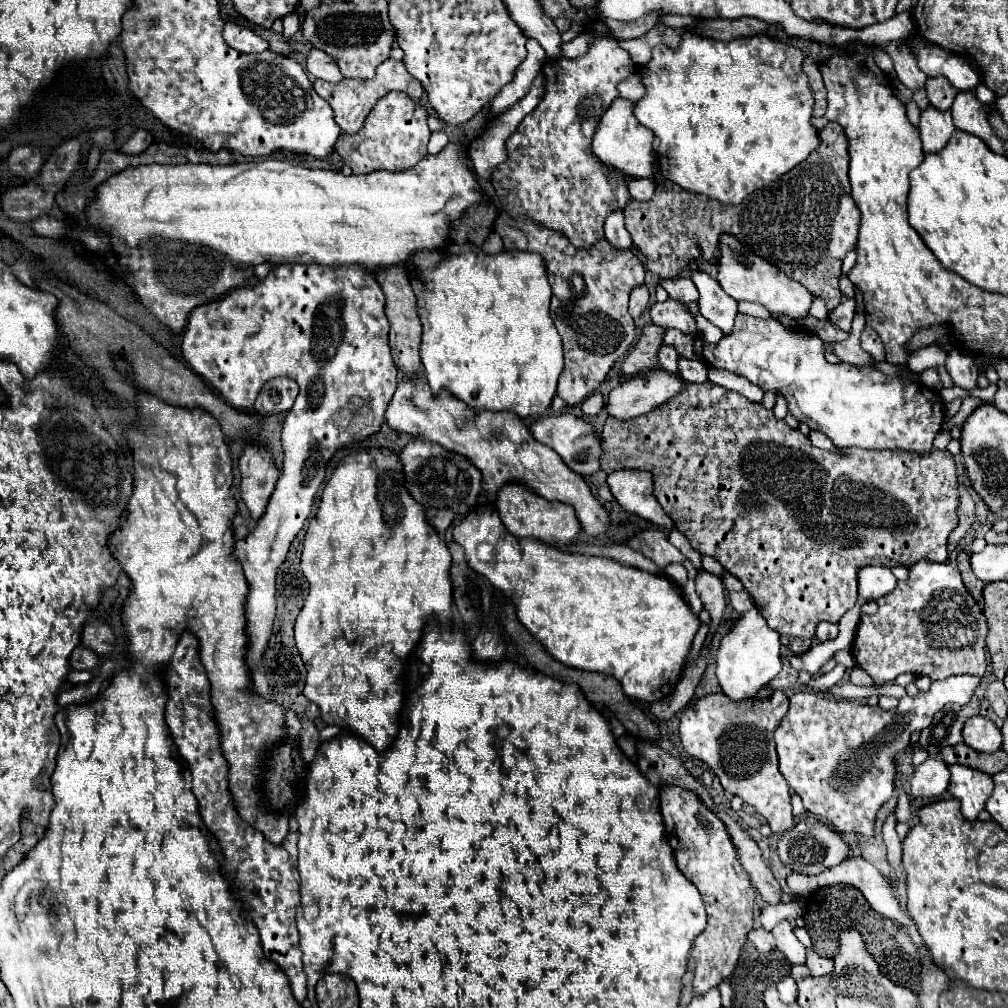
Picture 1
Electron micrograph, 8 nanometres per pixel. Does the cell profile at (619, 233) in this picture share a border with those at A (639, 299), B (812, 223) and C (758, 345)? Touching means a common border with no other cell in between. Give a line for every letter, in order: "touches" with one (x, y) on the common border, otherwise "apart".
A: apart
B: touches (627, 229)
C: apart

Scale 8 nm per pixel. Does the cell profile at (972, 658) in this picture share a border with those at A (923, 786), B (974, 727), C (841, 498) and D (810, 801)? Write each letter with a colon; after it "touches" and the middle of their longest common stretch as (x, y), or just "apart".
A: apart
B: apart
C: touches (927, 559)
D: touches (955, 675)

